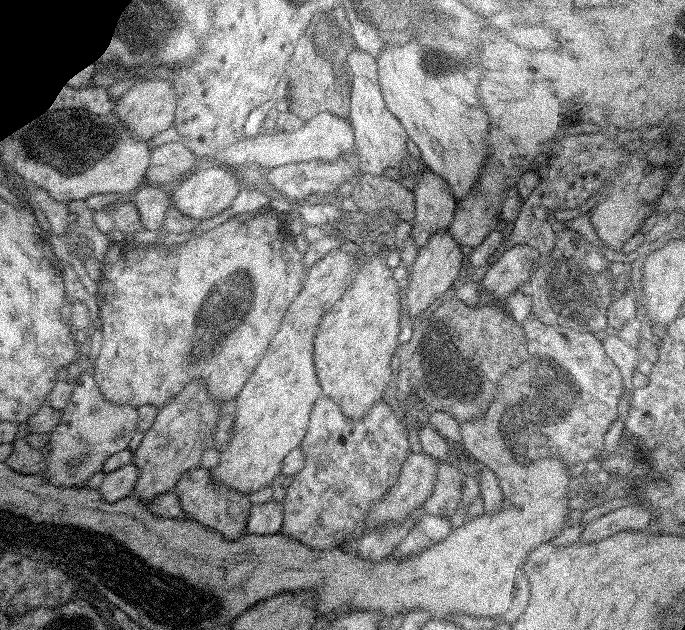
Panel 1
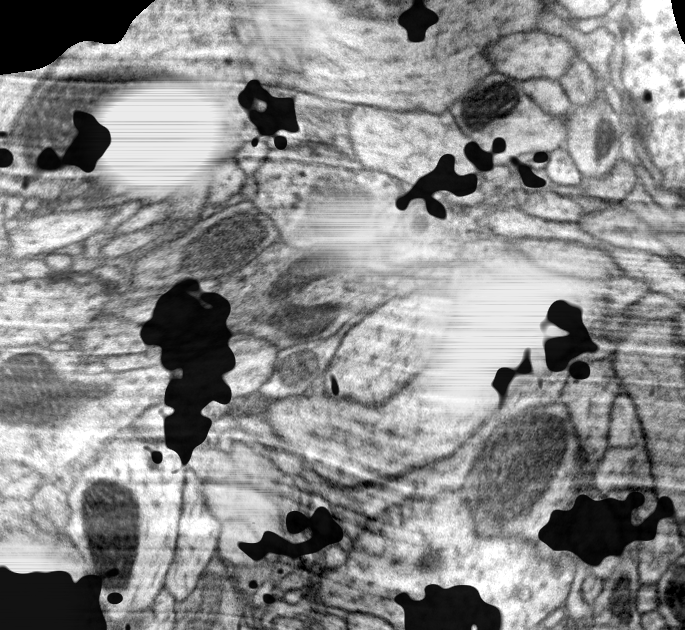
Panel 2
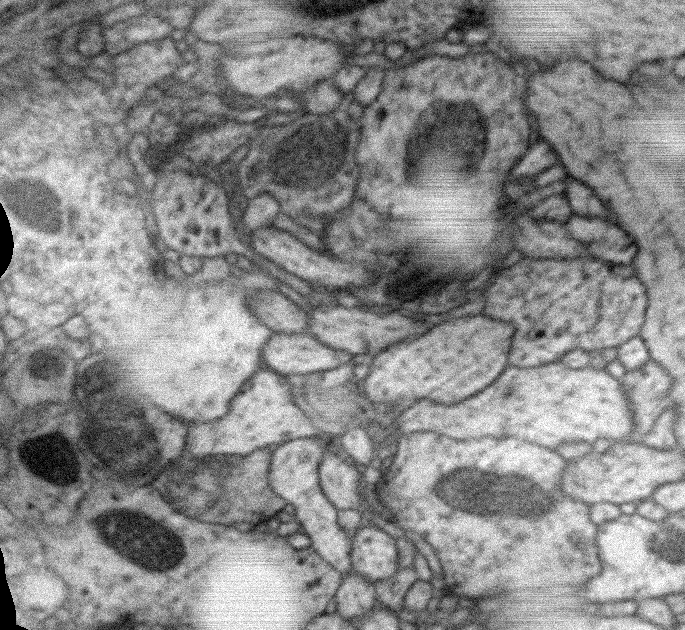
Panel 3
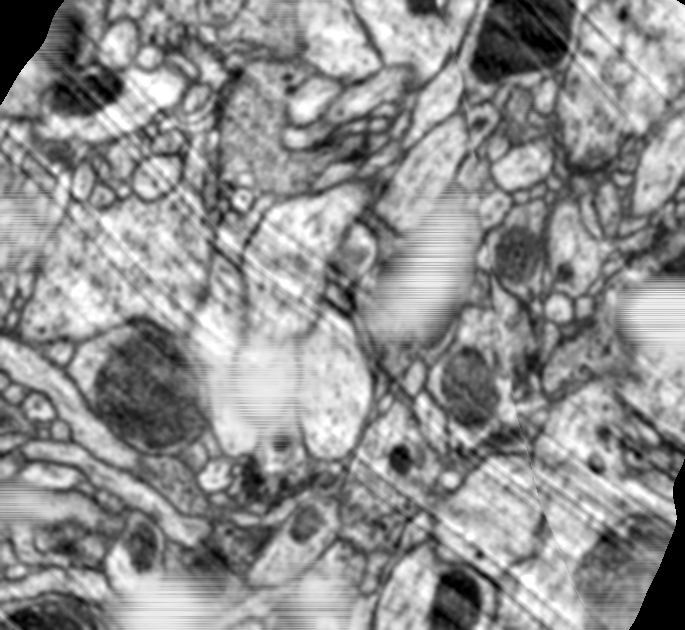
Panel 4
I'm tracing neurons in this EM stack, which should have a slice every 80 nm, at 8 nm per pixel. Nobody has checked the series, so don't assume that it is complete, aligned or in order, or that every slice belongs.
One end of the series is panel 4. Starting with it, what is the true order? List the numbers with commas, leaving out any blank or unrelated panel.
4, 2, 1, 3

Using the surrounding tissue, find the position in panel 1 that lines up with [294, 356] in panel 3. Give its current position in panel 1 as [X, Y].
[430, 209]

